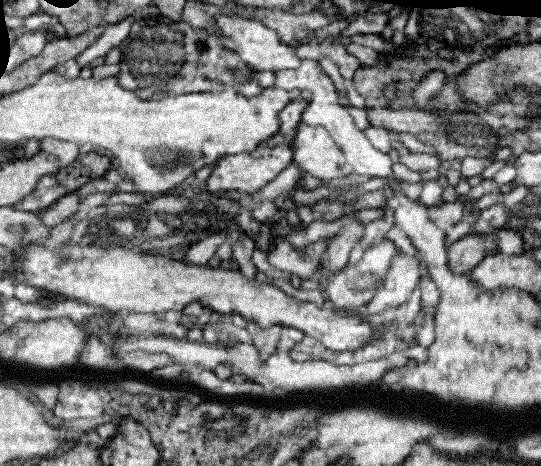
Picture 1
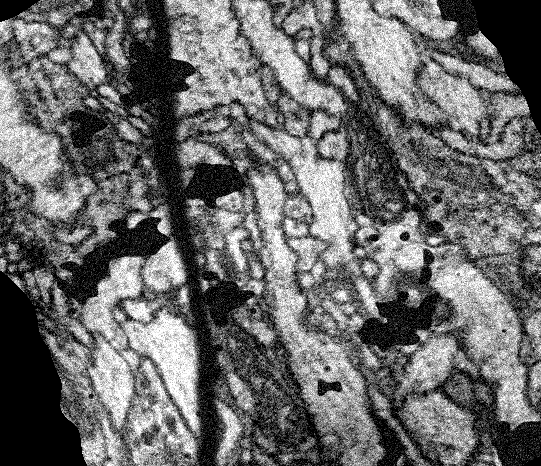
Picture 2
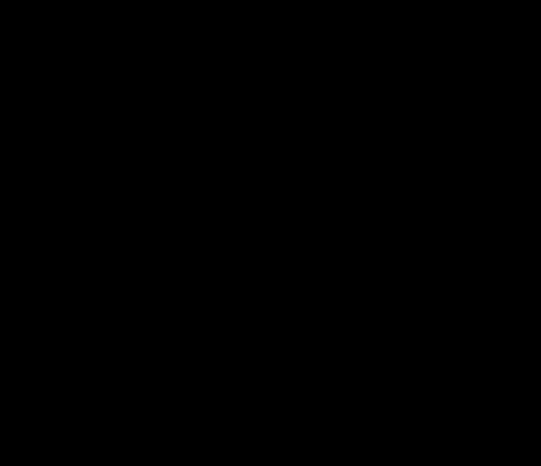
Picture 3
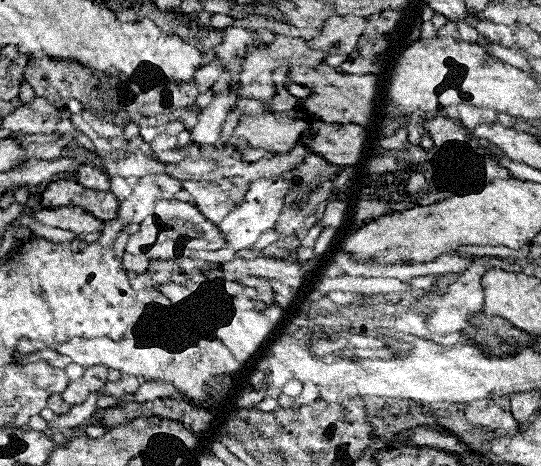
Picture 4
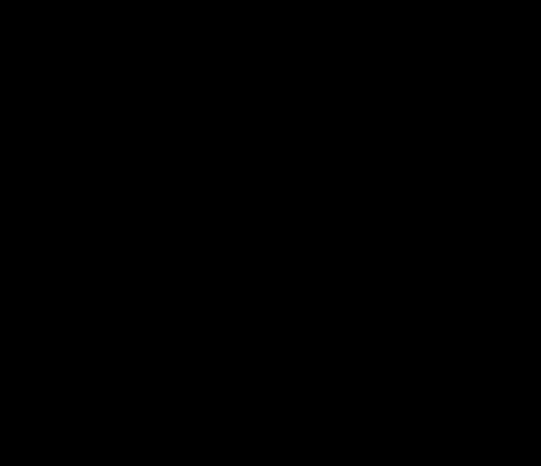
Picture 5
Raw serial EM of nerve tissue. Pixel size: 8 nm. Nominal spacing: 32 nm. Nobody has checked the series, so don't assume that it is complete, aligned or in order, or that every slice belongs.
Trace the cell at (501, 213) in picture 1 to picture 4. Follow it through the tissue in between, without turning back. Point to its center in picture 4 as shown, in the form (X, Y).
(88, 177)

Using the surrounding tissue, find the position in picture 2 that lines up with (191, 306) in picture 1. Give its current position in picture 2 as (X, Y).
(320, 325)

